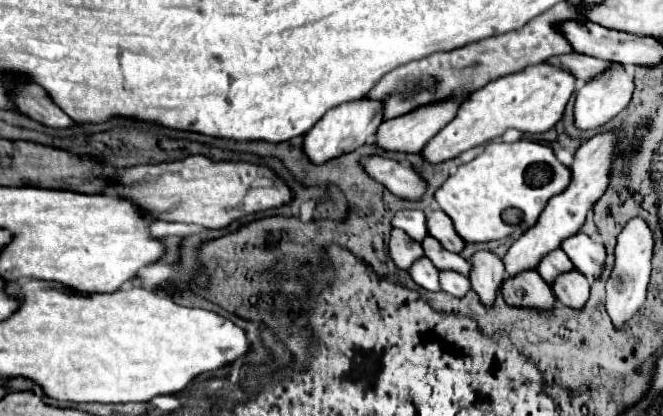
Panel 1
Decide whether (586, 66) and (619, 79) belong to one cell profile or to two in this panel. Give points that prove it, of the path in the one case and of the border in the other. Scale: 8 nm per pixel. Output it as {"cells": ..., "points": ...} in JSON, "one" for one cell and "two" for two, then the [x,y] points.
{"cells":"two","points":[[578,88],[585,83],[595,81],[597,77],[600,77],[600,74],[607,73],[612,68]]}

